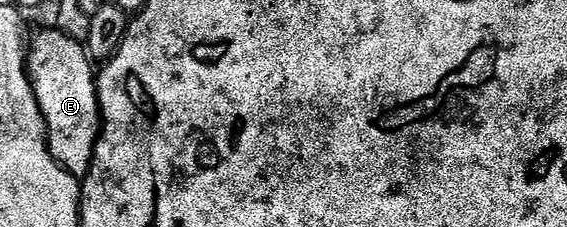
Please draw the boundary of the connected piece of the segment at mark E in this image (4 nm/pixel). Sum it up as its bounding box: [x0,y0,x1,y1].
[27,27,101,178]

